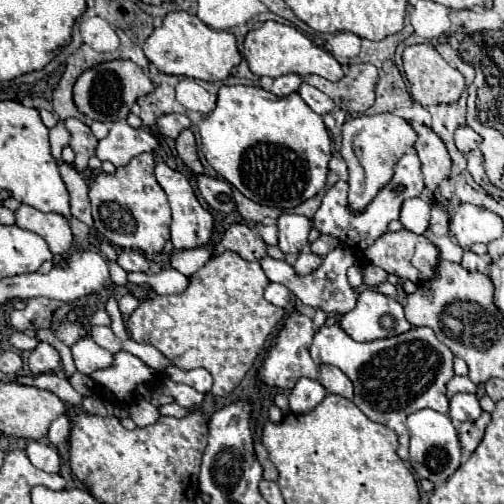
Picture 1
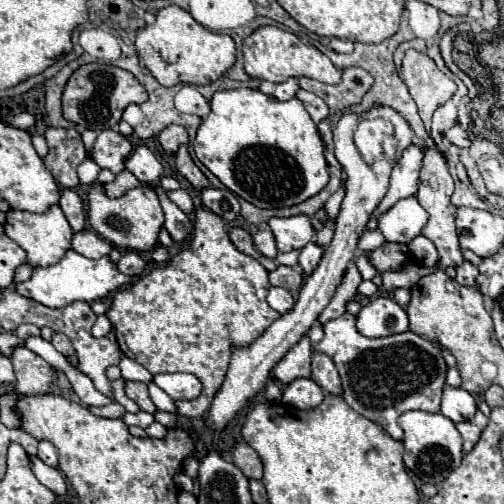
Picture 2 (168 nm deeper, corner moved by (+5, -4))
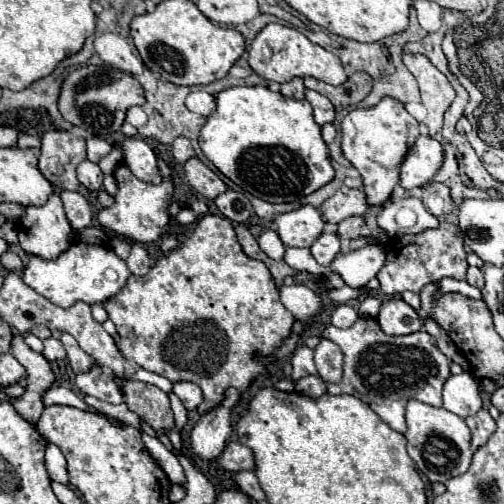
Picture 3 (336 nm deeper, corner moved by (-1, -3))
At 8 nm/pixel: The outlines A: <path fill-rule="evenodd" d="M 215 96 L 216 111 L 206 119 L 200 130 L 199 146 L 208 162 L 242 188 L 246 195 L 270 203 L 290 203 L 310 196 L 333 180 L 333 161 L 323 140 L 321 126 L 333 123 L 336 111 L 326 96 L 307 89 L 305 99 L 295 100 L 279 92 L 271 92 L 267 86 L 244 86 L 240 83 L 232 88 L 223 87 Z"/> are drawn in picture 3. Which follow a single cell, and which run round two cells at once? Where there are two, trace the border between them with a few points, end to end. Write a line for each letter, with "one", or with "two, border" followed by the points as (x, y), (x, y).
A: two, border (304, 99), (311, 106), (313, 119), (320, 127)

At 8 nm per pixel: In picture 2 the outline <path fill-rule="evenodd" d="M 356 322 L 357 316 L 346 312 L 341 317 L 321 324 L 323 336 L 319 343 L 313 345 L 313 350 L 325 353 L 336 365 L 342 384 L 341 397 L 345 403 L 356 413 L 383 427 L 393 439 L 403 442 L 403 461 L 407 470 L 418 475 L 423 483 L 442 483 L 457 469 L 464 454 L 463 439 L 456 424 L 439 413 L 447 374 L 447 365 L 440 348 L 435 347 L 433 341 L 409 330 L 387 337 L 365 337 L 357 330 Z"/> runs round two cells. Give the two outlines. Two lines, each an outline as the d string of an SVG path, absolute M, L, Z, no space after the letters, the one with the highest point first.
M346 312L346 314L342 315L341 317L337 317L336 319L331 319L327 321L327 323L323 323L320 325L320 329L323 330L323 336L319 343L313 345L313 350L318 351L320 353L325 353L332 359L334 365L336 365L336 370L338 370L339 377L342 384L342 393L341 397L344 399L345 403L352 407L356 413L360 413L370 421L374 421L377 425L383 427L393 439L396 441L403 442L403 429L400 427L398 423L398 418L400 415L403 415L405 411L410 410L421 410L424 412L431 412L431 413L438 413L441 408L441 395L443 391L443 387L445 387L446 381L446 374L447 374L447 365L444 362L444 358L441 355L441 351L439 347L435 347L433 345L433 341L426 339L426 337L422 337L422 335L418 335L413 333L413 331L404 331L404 333L398 333L395 335L390 335L387 337L380 337L380 338L371 338L365 337L361 335L361 333L357 330L356 326L357 316L352 315L351 313Z
M421 410L405 411L398 418L403 429L403 461L410 470L423 481L438 485L448 478L460 465L463 459L463 439L456 424L442 413L424 412Z

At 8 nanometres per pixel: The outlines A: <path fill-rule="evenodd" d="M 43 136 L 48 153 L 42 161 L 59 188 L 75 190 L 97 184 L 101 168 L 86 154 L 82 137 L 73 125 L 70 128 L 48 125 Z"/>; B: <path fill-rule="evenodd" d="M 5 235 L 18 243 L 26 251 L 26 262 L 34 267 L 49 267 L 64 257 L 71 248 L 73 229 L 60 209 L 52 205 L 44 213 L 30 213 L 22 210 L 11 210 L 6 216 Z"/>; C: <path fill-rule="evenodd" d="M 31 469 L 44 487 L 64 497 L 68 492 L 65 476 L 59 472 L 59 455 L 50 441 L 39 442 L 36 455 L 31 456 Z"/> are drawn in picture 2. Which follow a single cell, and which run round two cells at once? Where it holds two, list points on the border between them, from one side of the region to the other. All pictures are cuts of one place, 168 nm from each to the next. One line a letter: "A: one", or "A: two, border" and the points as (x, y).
A: two, border (88, 157), (76, 168), (80, 185)
B: one
C: two, border (35, 456), (45, 464), (58, 470)

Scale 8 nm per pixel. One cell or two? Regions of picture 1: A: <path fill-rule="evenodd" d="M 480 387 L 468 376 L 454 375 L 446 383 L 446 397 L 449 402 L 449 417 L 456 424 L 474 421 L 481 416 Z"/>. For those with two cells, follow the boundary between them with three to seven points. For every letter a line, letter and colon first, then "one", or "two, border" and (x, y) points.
A: two, border (478, 396), (471, 392), (457, 392), (448, 400)

